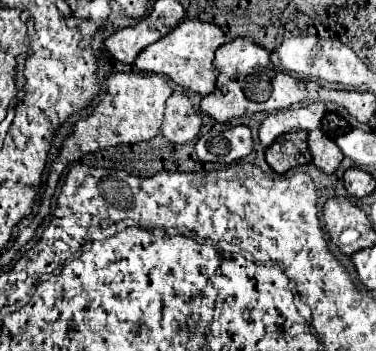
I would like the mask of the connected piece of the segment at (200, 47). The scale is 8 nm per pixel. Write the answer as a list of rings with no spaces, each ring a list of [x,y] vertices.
[[[183,20],[179,26],[175,26],[175,30],[171,30],[171,34],[163,36],[159,42],[153,42],[151,46],[147,46],[143,50],[143,54],[137,56],[135,66],[141,72],[161,74],[193,94],[207,96],[215,88],[217,72],[213,68],[213,58],[215,58],[215,50],[223,42],[225,42],[225,34],[219,26],[201,22],[201,20]]]

